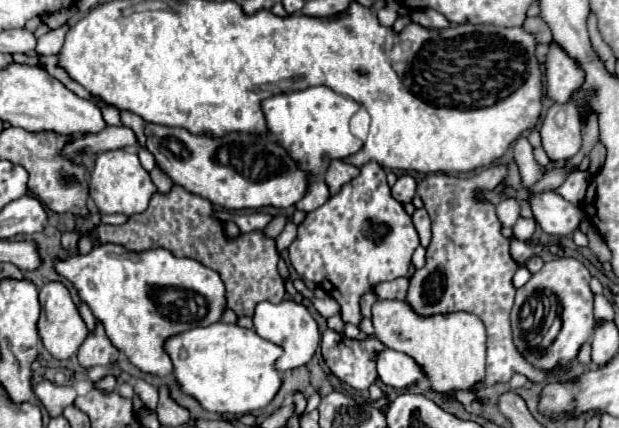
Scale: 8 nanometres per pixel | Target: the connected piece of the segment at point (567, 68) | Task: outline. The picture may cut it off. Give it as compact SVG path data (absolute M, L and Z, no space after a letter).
M551 45L545 61L547 95L557 103L565 103L571 99L573 91L581 87L581 83L583 71L577 67L577 63L561 47Z

